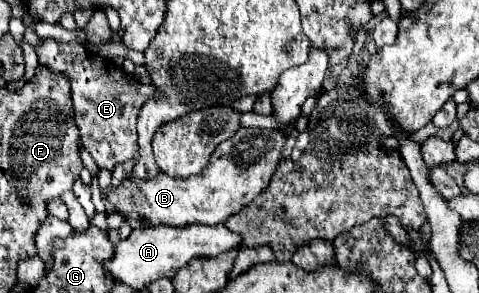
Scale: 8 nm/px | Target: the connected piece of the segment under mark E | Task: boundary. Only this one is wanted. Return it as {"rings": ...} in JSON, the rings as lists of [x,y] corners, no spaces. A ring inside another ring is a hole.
{"rings":[[[52,38],[44,40],[36,48],[38,60],[52,70],[58,70],[70,78],[72,100],[74,100],[74,120],[80,130],[80,144],[92,154],[98,168],[112,170],[118,162],[126,162],[138,156],[136,142],[136,118],[142,102],[150,94],[150,86],[130,78],[126,72],[108,64],[96,54],[90,54],[78,42],[56,42]]]}

